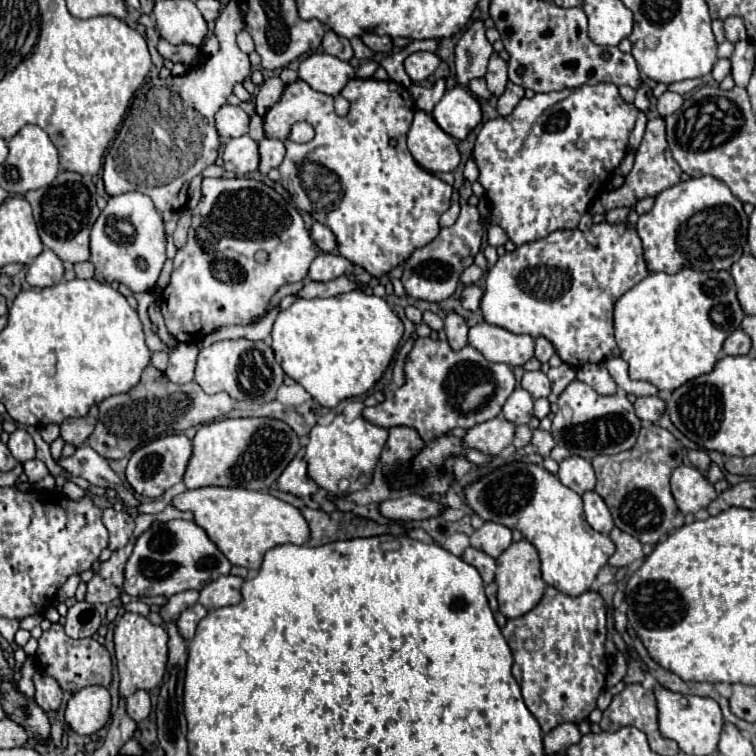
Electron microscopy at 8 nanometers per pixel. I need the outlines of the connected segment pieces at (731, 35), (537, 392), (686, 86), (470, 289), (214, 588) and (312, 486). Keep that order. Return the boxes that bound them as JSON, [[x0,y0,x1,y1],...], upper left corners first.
[[724,17,746,43],[522,371,552,397],[668,78,703,95],[462,285,482,311],[200,575,244,611],[278,459,318,497]]

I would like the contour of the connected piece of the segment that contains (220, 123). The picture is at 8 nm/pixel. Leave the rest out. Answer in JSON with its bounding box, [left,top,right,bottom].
[216,105,250,141]

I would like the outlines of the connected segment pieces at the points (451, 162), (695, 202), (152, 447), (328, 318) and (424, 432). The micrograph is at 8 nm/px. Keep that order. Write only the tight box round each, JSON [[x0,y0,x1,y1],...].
[[408,111,460,173],[636,175,748,273],[126,435,192,499],[272,291,404,407],[362,337,516,443]]

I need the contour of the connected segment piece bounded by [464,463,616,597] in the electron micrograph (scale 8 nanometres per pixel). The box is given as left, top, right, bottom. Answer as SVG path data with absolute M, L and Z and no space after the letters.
M506 463L504 467L482 477L478 483L466 487L464 493L466 493L466 505L476 515L480 515L484 521L494 521L494 523L506 525L510 529L522 531L524 539L530 541L540 553L542 579L548 585L556 587L564 595L578 597L578 595L590 591L598 571L608 565L608 559L612 557L612 553L616 549L608 535L598 533L588 525L584 511L582 511L582 497L578 493L574 493L572 489L568 489L566 485L562 485L552 473L548 473L540 465L532 465L532 463L510 463L508 465Z

